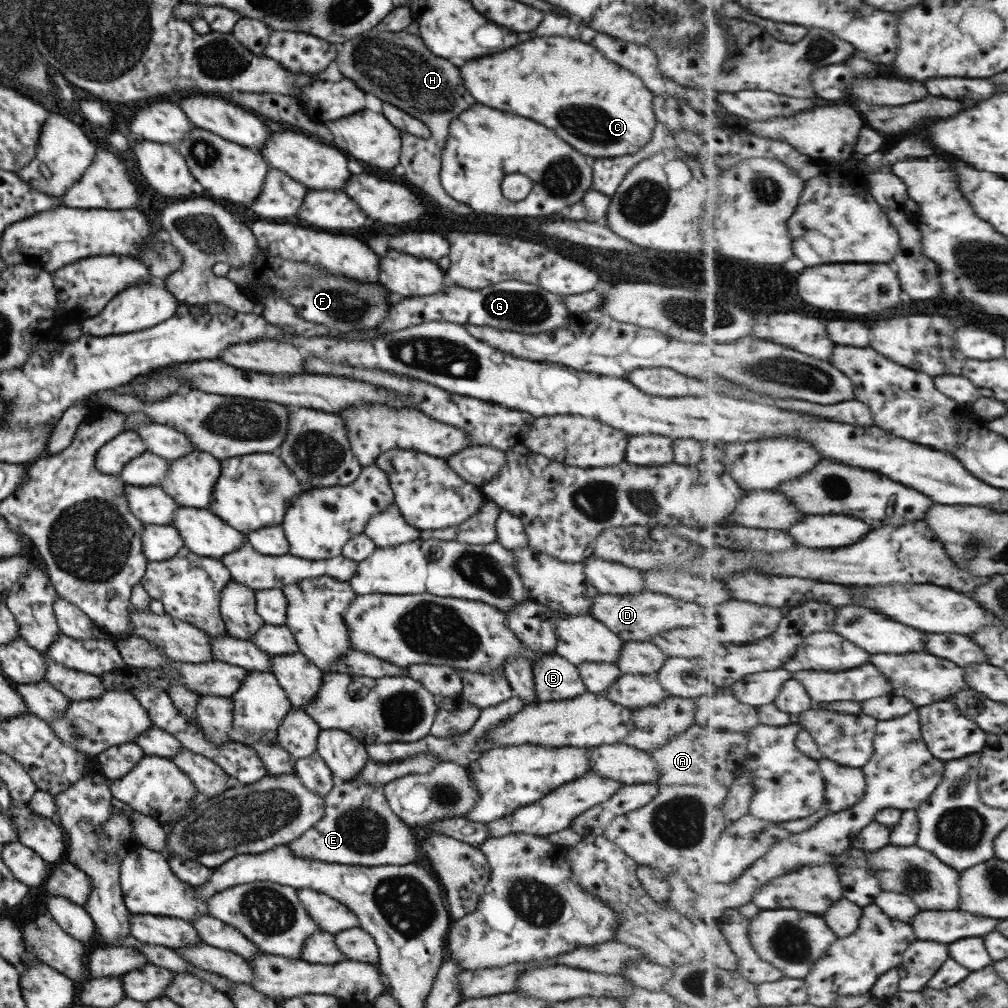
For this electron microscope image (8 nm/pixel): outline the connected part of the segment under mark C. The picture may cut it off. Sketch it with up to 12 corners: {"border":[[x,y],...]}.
{"border":[[562,36],[459,66],[479,104],[594,159],[632,155],[652,92]]}

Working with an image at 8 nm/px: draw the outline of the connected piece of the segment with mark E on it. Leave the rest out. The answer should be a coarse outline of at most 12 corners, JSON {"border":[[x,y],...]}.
{"border":[[353,780],[290,852],[346,866],[420,860],[383,786]]}

